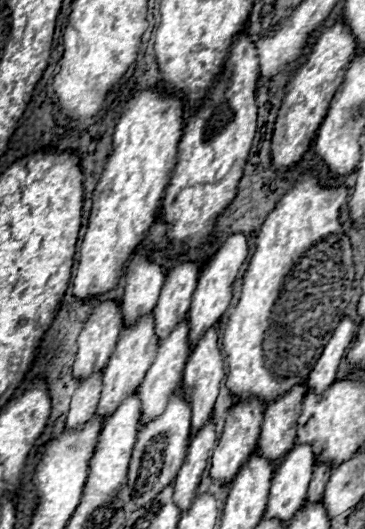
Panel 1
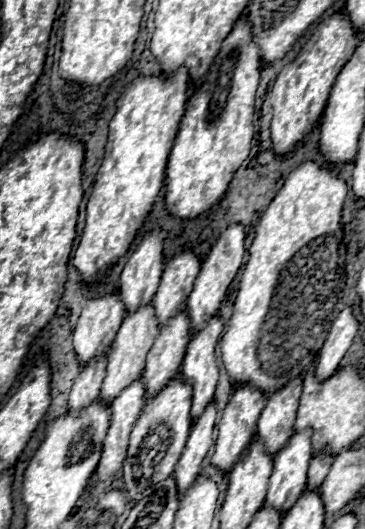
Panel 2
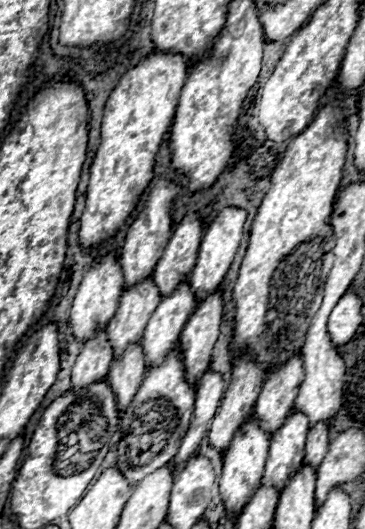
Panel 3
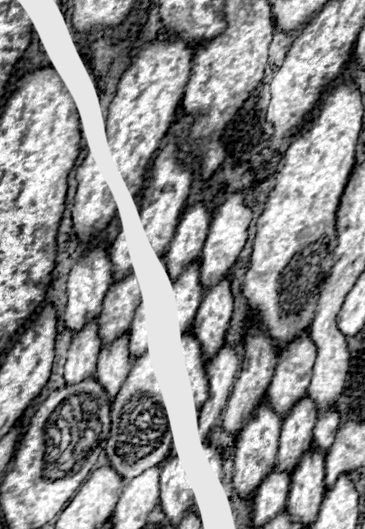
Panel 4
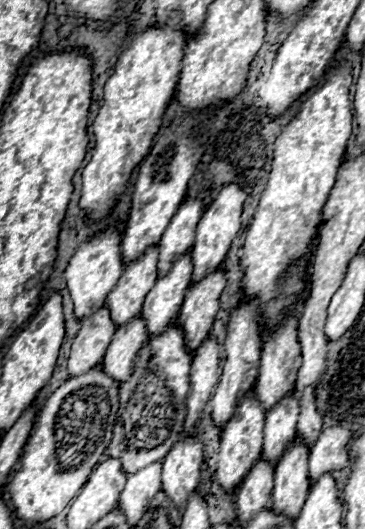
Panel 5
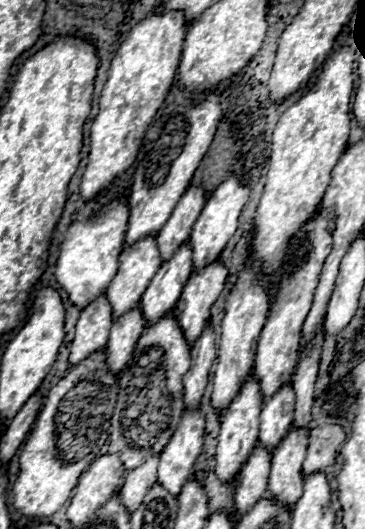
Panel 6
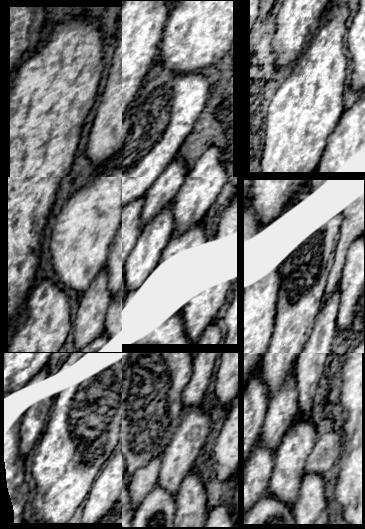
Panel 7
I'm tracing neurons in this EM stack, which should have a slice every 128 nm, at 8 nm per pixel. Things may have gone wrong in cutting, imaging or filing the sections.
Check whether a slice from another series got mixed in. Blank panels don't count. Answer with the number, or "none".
none

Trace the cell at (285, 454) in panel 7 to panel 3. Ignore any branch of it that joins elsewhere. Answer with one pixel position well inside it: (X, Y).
(293, 521)

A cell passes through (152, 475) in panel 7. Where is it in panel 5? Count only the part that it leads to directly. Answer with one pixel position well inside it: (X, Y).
(143, 487)

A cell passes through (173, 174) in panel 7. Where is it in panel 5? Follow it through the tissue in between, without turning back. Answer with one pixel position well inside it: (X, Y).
(177, 241)

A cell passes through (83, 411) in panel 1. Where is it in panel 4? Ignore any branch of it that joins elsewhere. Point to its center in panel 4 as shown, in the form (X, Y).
(86, 347)

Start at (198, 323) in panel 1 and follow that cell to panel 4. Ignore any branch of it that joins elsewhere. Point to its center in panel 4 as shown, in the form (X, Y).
(227, 232)

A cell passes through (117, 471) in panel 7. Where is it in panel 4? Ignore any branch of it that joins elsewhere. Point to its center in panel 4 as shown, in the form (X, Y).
(93, 506)

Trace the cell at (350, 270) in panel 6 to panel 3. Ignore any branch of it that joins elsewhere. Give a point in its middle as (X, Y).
(345, 319)

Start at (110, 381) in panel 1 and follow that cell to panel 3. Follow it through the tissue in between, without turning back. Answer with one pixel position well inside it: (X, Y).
(136, 305)

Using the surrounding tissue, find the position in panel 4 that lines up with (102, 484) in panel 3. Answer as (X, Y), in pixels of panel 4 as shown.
(95, 487)

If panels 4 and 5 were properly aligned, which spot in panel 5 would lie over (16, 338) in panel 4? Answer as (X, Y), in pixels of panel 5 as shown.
(19, 337)

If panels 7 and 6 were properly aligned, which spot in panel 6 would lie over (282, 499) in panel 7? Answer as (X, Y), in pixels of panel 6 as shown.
(277, 492)

